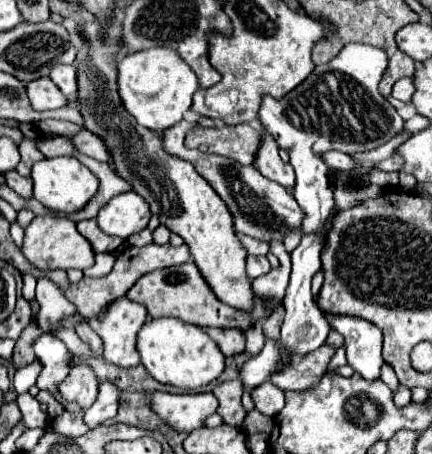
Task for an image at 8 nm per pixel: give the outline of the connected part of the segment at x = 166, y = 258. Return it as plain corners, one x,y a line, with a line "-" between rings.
150,243
150,245
144,245
144,247
126,247
122,249
122,253
116,257
116,265
114,269
100,277
100,279
90,279
90,277
82,277
80,283
72,283
68,289
66,289
66,299
72,301
78,309
78,313
82,317
96,317
100,313
100,309
104,305
108,305
110,301
126,295
126,291
144,275
144,273
150,273
154,269
164,269
164,267
172,267
172,265
182,265
184,261
190,261
190,253
188,253
188,247
186,245
180,245
180,247
172,247
170,243
166,245
156,245
156,243

